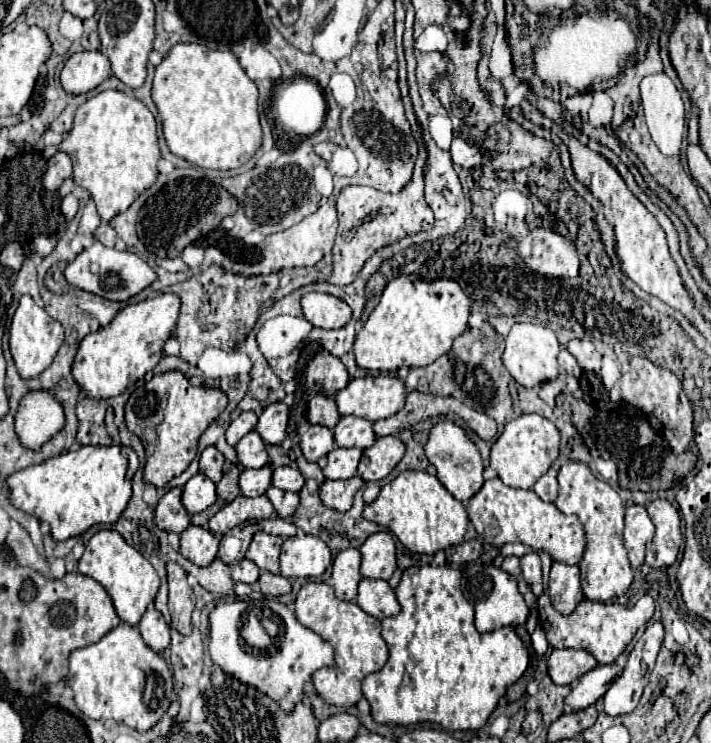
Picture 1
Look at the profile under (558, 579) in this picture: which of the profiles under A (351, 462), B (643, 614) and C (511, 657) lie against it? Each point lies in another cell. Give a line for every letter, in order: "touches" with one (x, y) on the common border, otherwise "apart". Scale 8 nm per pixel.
A: apart
B: touches (560, 612)
C: apart

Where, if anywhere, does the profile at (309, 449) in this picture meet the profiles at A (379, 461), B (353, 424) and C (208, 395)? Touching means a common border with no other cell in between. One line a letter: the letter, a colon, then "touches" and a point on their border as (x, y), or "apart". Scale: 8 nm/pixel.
A: apart
B: touches (333, 437)
C: apart

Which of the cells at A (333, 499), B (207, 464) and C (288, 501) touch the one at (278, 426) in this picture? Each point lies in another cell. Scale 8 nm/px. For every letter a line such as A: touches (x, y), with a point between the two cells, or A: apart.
A: apart
B: apart
C: apart

